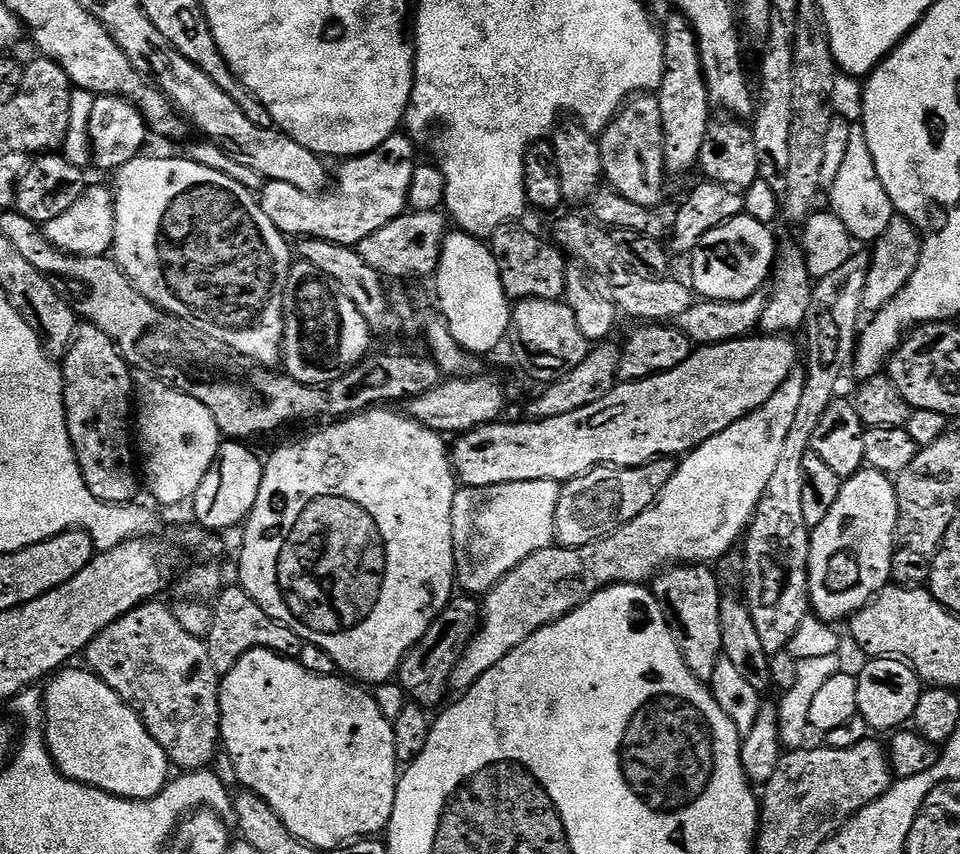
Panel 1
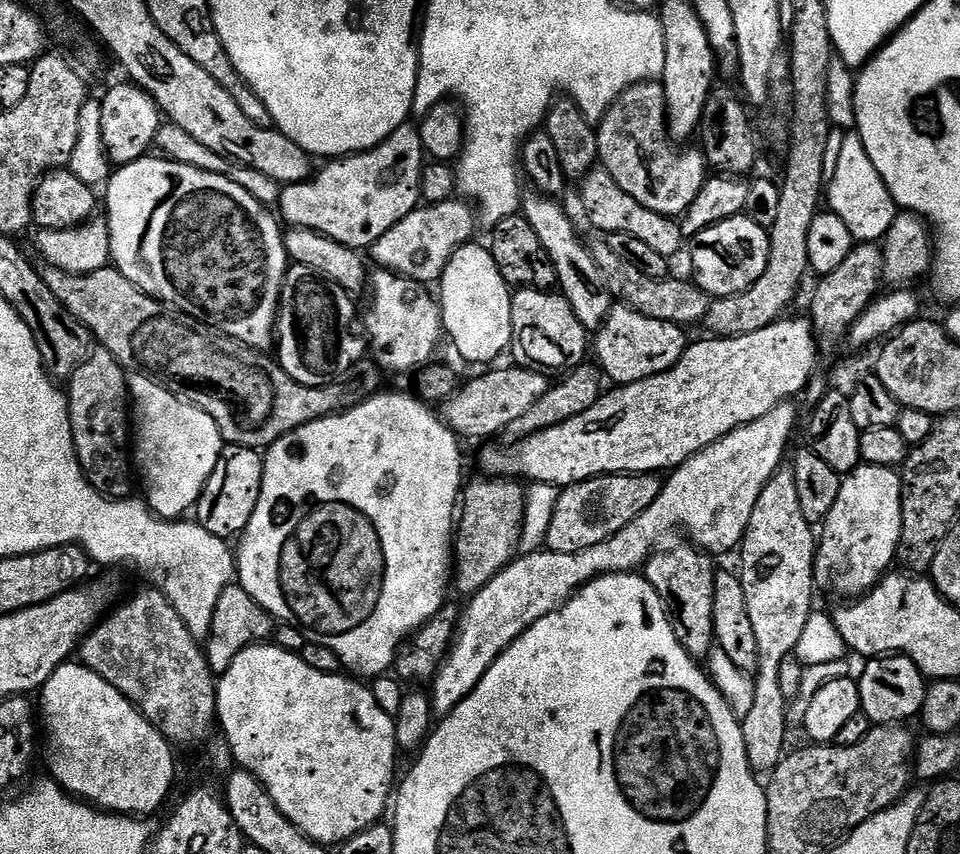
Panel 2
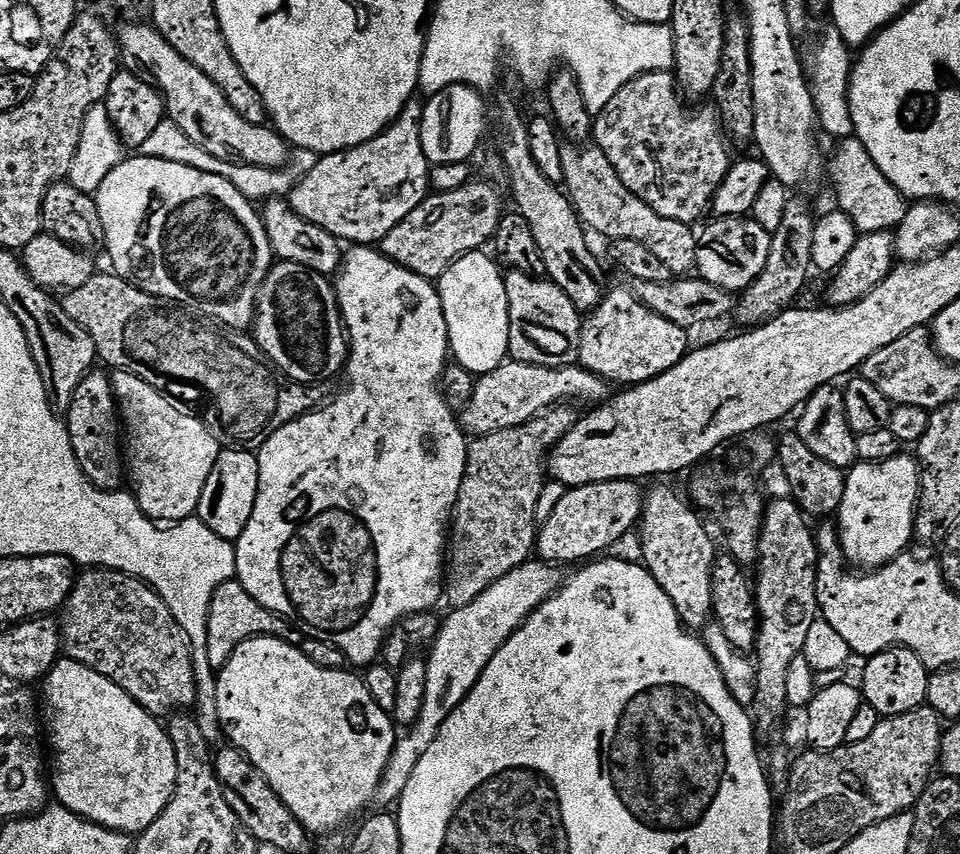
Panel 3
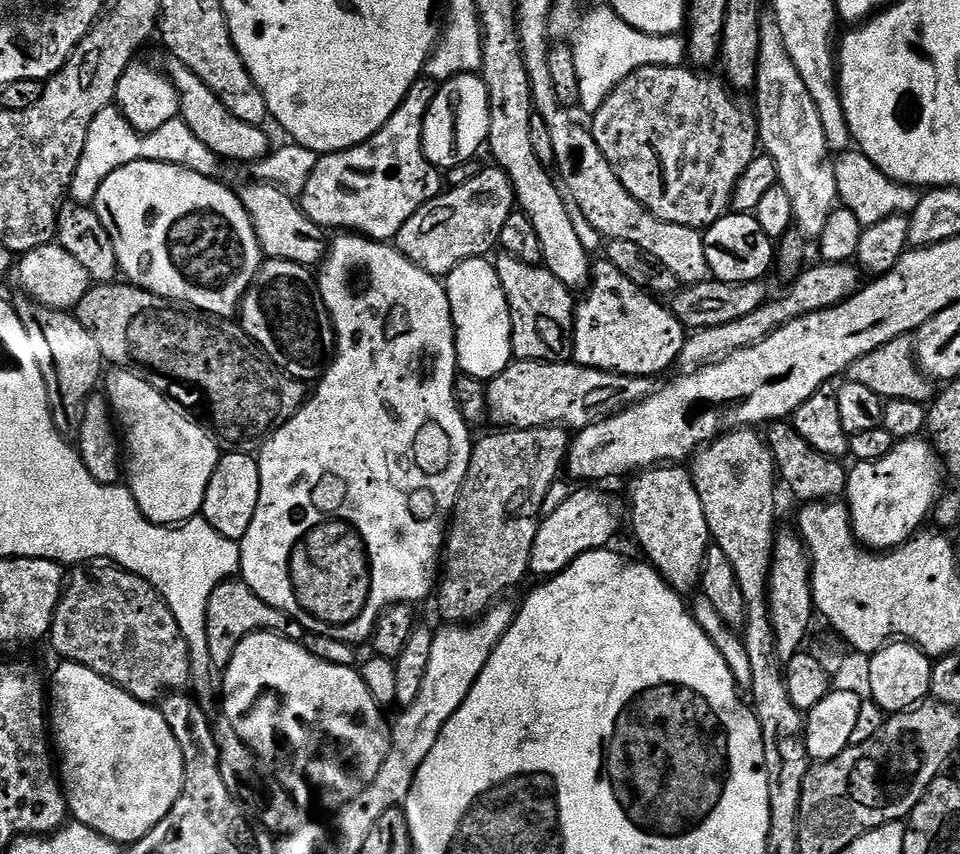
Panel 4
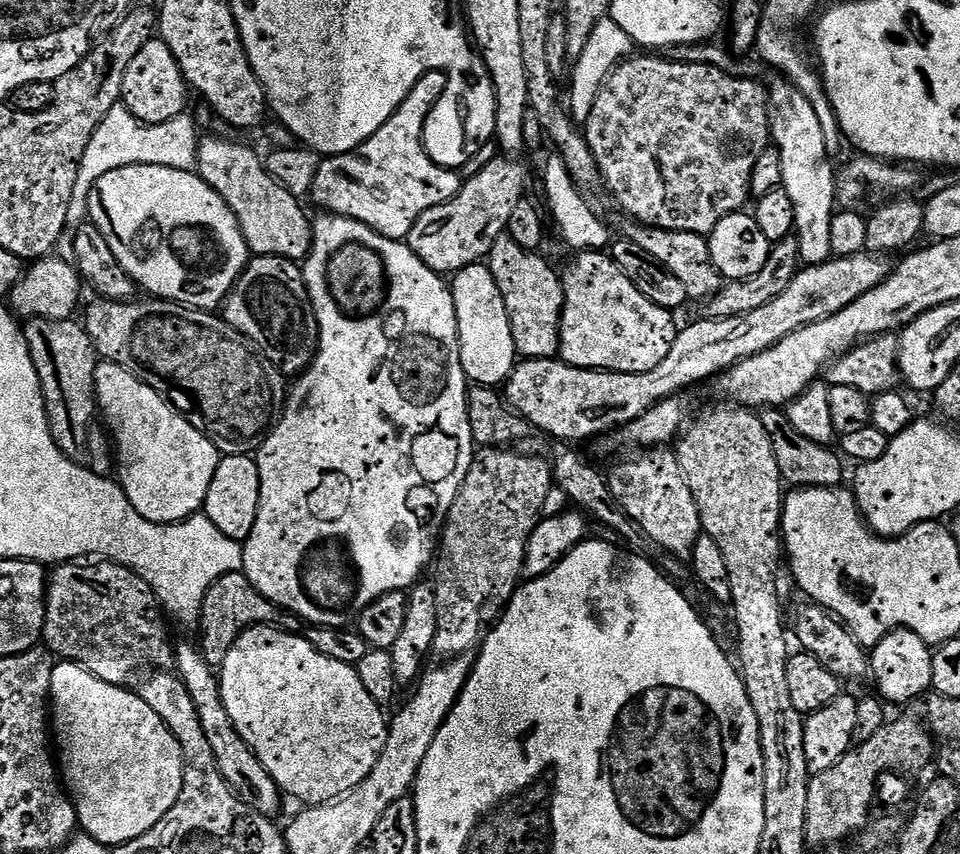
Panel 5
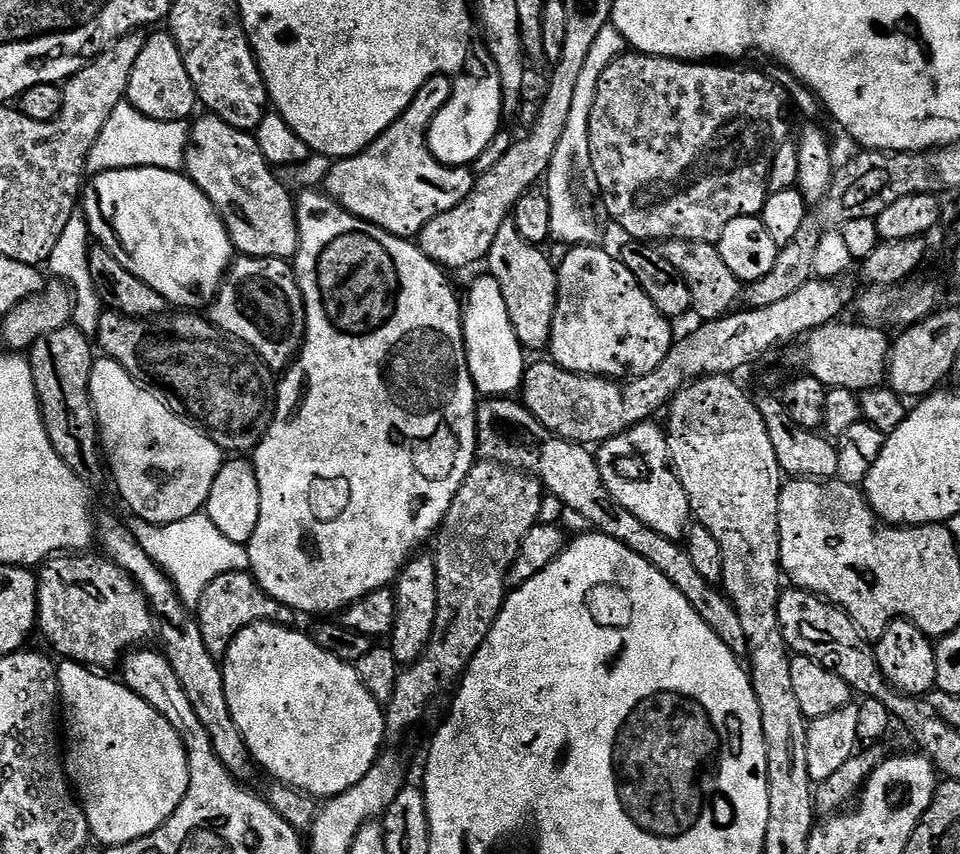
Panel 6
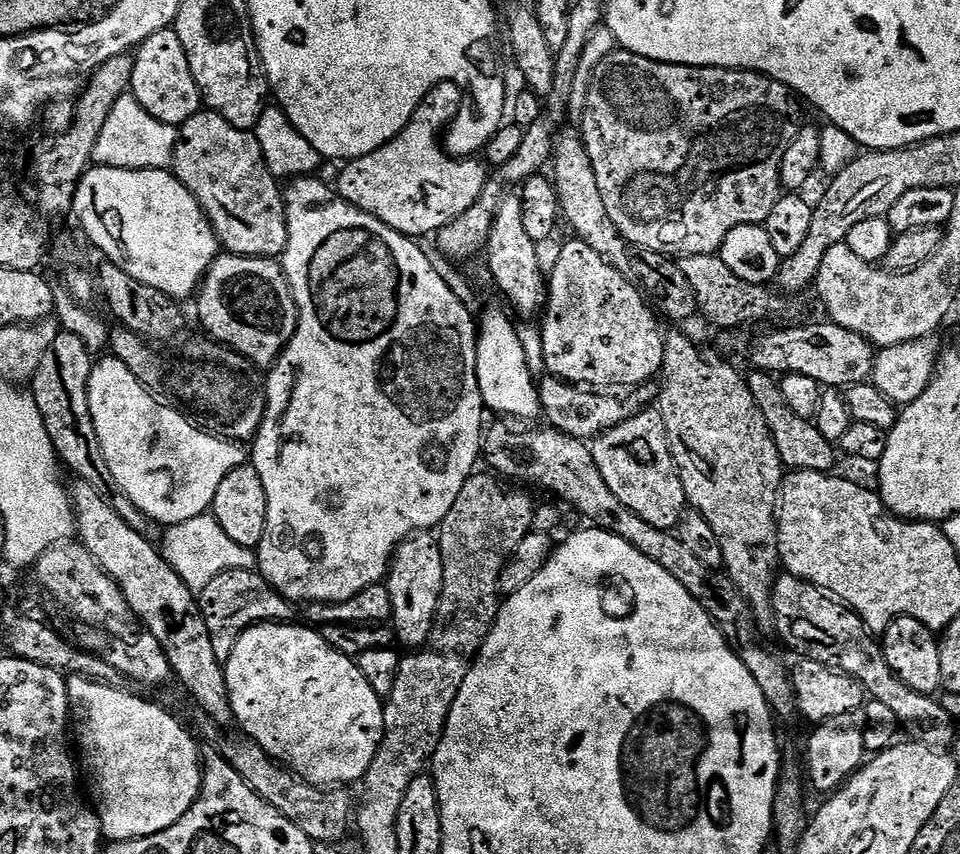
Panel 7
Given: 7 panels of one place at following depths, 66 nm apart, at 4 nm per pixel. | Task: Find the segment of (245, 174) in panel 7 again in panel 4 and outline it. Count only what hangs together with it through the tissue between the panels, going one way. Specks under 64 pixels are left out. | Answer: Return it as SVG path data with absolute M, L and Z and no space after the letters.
M248 182L238 192L246 214L250 214L250 222L256 231L261 253L270 260L285 260L301 264L303 268L315 269L328 255L330 243L325 229L319 228L302 211L293 197L287 196L281 188L274 184Z

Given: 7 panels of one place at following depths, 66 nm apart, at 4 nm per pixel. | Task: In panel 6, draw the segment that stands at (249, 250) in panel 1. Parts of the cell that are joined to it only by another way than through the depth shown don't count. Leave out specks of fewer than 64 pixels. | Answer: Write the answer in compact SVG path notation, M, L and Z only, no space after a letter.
M127 168L126 170L114 170L113 172L97 172L87 181L86 187L83 189L82 216L88 222L89 233L95 239L96 236L100 239L97 240L99 247L110 250L110 254L114 254L114 258L118 258L118 262L122 262L122 266L126 266L126 270L130 270L130 274L142 278L142 282L146 282L146 286L154 286L154 290L158 290L158 294L162 294L162 298L166 298L169 305L180 310L207 309L220 295L220 285L224 283L224 278L234 263L232 239L218 214L218 210L210 202L210 198L206 198L206 194L202 194L202 190L198 190L195 182L189 180L183 171L171 172L161 168Z

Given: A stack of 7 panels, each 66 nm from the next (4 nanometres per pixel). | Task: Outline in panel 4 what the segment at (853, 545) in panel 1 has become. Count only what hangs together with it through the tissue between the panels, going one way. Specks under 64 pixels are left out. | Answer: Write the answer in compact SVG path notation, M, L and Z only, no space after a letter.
M927 439L893 443L890 454L875 462L851 465L846 489L852 532L868 550L891 550L917 535L920 523L929 519L941 495L942 461Z

